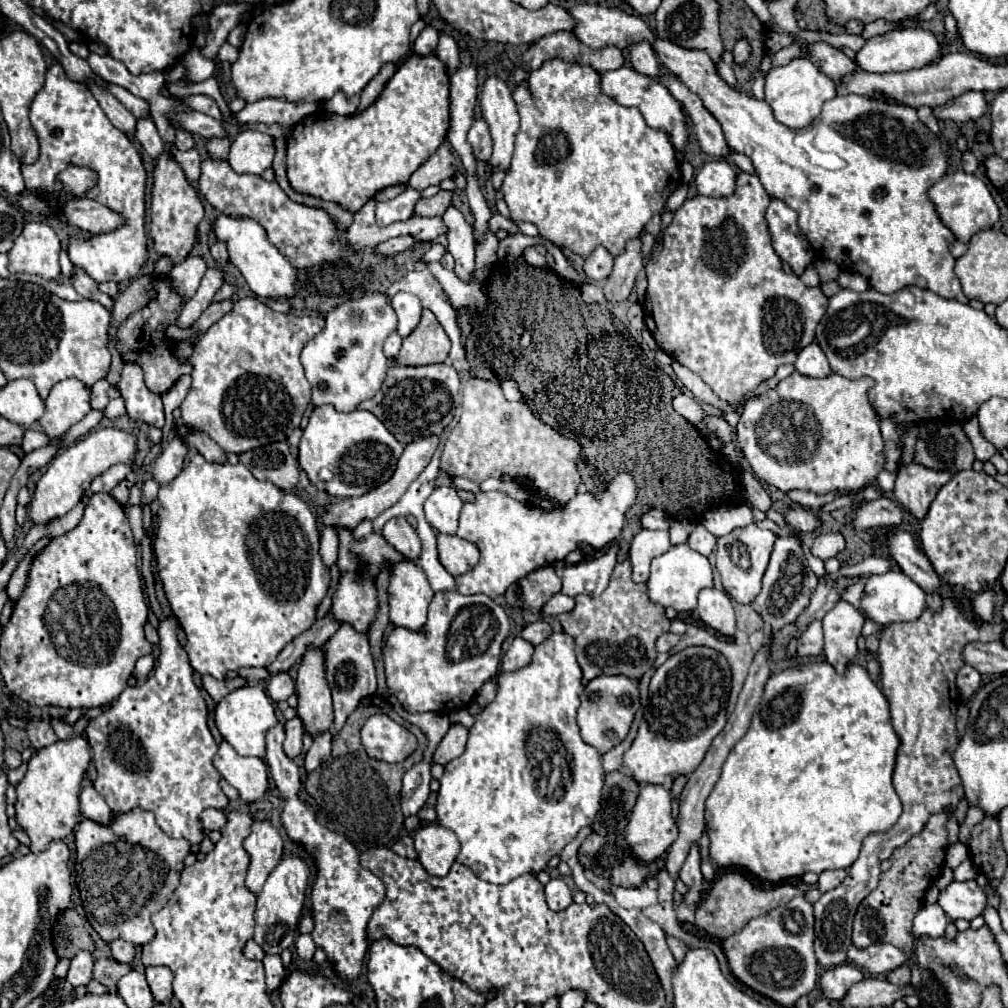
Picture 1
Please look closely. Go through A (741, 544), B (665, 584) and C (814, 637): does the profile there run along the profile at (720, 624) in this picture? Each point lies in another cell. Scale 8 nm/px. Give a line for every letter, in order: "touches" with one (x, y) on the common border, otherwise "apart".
A: touches (728, 594)
B: touches (697, 596)
C: apart

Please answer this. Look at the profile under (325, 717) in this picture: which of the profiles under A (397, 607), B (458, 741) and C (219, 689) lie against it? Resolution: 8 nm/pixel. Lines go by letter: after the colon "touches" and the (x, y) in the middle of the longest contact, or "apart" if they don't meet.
A: apart
B: apart
C: apart

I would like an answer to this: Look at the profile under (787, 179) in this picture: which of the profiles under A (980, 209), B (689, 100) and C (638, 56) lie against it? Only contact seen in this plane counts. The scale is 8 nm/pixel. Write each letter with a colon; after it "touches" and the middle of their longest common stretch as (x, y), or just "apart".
A: touches (935, 208)
B: touches (704, 106)
C: touches (649, 43)

